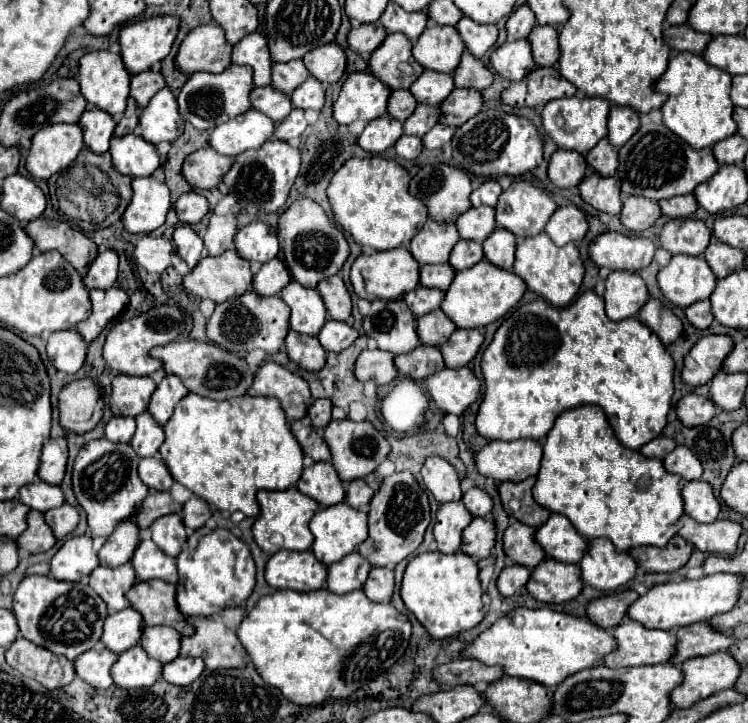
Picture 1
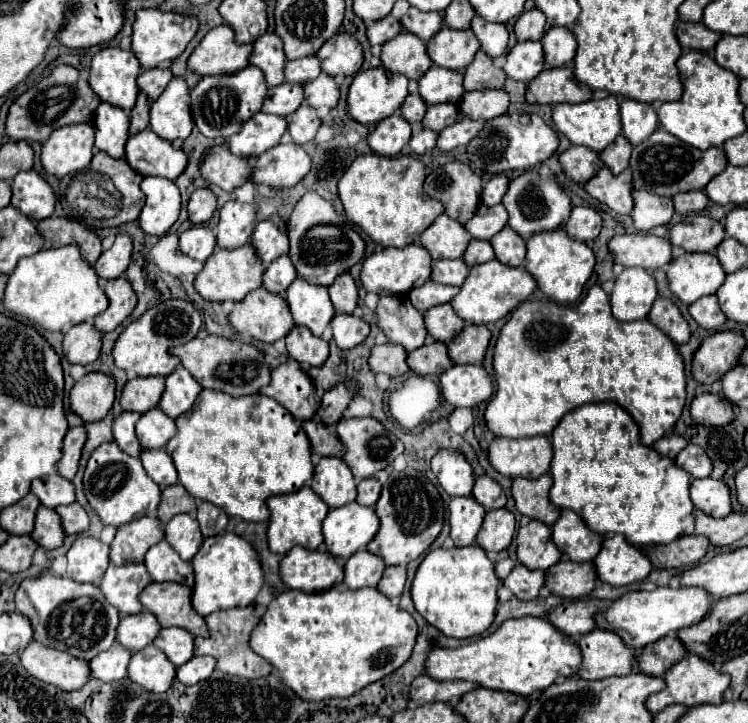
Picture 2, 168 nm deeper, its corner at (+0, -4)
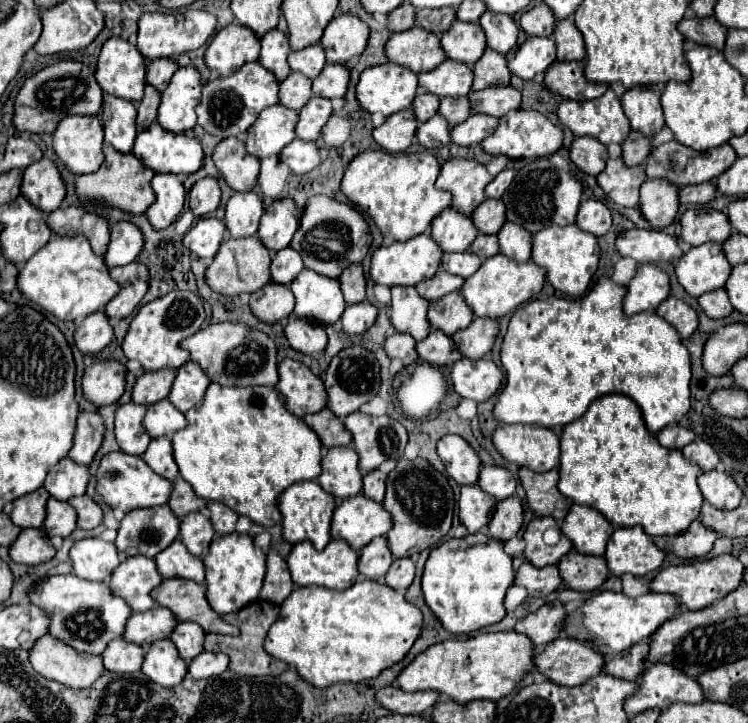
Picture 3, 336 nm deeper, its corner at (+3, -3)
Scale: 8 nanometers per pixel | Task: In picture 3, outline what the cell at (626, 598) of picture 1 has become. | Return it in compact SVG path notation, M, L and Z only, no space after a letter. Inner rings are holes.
M561 602L545 604L537 612L531 612L525 618L517 620L513 630L525 634L533 646L545 646L557 638L557 634L563 628L563 620L565 620L565 610Z

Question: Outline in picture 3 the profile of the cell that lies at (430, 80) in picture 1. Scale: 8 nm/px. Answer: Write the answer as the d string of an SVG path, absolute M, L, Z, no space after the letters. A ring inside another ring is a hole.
M445 60L439 68L419 74L419 86L431 94L443 96L467 96L473 84L473 70L455 60Z

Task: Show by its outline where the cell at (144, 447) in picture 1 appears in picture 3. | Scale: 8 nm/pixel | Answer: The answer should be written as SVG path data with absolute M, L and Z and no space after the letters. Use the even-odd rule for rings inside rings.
M161 400L149 406L143 424L151 434L151 438L159 438L159 436L173 436L177 430L185 428L187 418L169 400Z

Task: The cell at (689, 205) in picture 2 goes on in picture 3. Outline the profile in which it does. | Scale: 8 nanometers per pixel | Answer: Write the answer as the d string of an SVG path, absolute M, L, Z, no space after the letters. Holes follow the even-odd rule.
M703 182L695 186L683 186L679 192L681 204L707 204L717 194L717 186L713 182Z

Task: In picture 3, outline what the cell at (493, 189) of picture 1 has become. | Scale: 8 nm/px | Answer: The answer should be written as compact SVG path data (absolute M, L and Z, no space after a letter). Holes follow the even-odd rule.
M507 168L507 170L499 172L499 174L493 178L493 182L485 188L485 196L487 196L487 198L501 198L503 192L509 188L513 176L515 176L515 170L513 170L513 168Z

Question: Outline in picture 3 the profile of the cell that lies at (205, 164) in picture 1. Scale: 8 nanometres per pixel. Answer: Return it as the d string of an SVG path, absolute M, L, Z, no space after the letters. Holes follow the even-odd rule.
M233 136L221 140L215 148L213 162L233 190L245 192L257 186L257 176L261 168L259 158L251 156L241 140Z

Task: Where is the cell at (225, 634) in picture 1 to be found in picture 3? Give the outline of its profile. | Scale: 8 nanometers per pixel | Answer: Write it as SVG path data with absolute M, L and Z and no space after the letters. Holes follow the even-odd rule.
M261 600L261 606L259 604L251 604L251 606L247 606L247 608L239 610L239 612L233 612L233 614L223 616L223 618L229 620L231 624L239 626L241 628L241 634L239 636L209 634L207 640L205 640L205 650L229 654L229 658L231 658L229 670L233 670L237 674L243 674L243 676L277 676L277 674L281 674L281 672L285 672L289 668L285 662L269 656L265 652L265 648L263 648L263 642L265 642L265 636L267 636L271 624L279 618L279 604Z

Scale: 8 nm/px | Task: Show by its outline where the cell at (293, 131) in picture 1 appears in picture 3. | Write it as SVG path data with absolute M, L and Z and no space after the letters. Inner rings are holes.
M313 96L299 112L297 138L301 138L301 140L317 140L319 134L321 134L321 128L327 124L331 114L333 114L331 100L321 98L321 96Z

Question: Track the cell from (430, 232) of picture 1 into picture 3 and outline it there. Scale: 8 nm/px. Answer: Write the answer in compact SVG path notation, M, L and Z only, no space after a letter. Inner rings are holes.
M447 208L433 220L431 236L441 244L443 252L465 252L479 236L479 230L473 226L471 216Z

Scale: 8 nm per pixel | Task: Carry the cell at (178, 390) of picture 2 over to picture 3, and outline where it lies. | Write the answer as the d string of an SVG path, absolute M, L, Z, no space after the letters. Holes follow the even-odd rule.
M189 360L187 364L183 364L177 370L177 378L173 382L169 400L171 400L171 404L175 404L177 410L187 412L203 400L203 394L209 384L211 384L211 380L205 376L201 366L197 362Z

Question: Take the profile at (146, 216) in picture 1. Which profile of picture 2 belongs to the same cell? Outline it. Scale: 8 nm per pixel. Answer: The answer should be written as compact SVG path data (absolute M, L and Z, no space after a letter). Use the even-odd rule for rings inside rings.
M144 177L140 183L146 203L138 217L138 225L148 235L164 235L180 213L180 193L174 181L164 177Z

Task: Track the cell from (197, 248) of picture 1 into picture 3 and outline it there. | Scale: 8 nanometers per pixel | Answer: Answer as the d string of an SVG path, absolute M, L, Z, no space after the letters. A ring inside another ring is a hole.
M207 216L207 218L201 218L183 238L183 244L193 252L197 254L199 258L203 260L211 260L215 258L215 254L219 252L219 244L223 240L223 234L225 234L225 224L219 220L219 218L213 218L213 216Z

